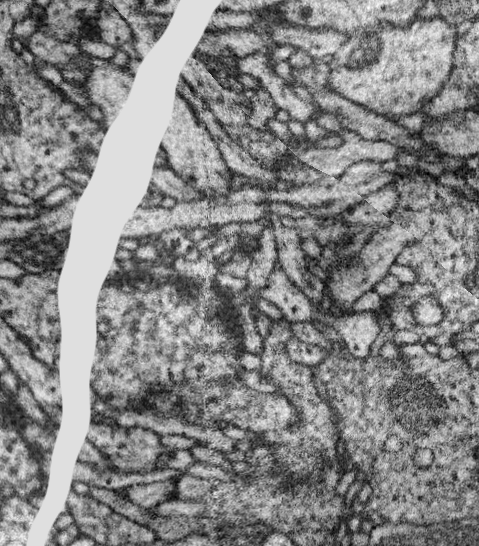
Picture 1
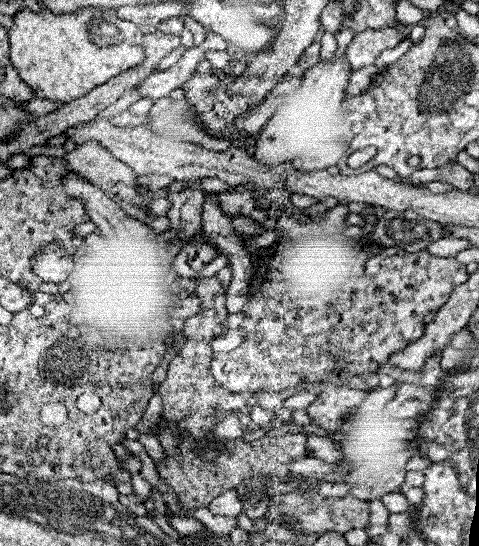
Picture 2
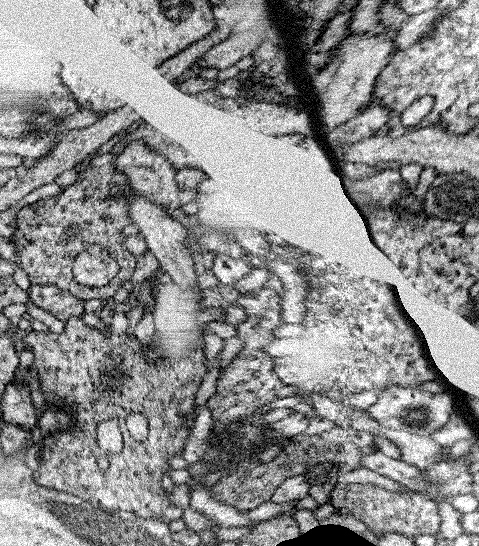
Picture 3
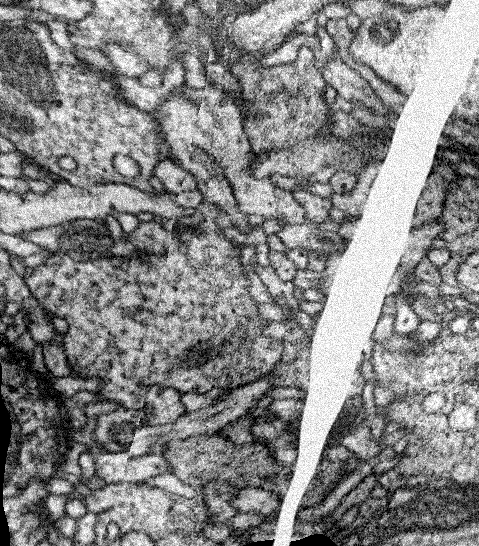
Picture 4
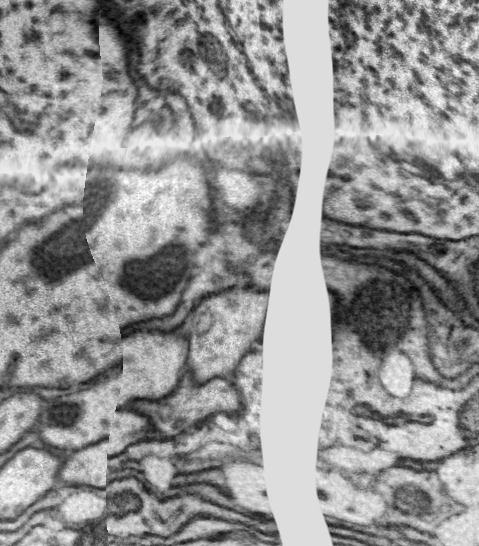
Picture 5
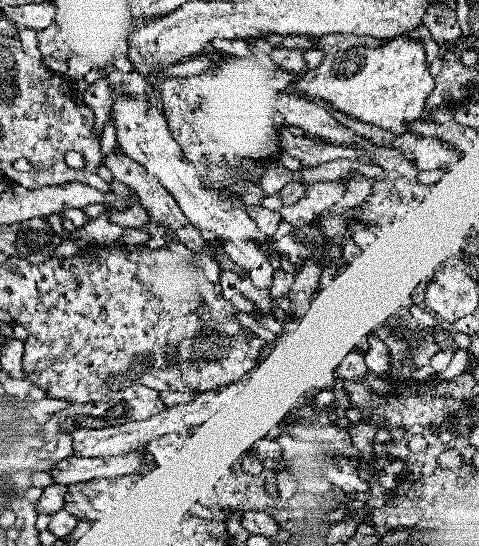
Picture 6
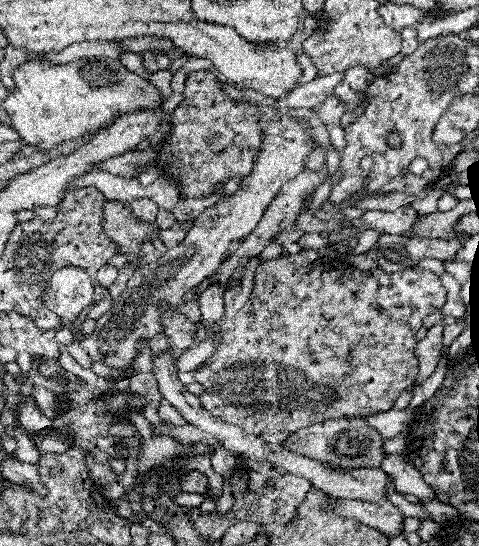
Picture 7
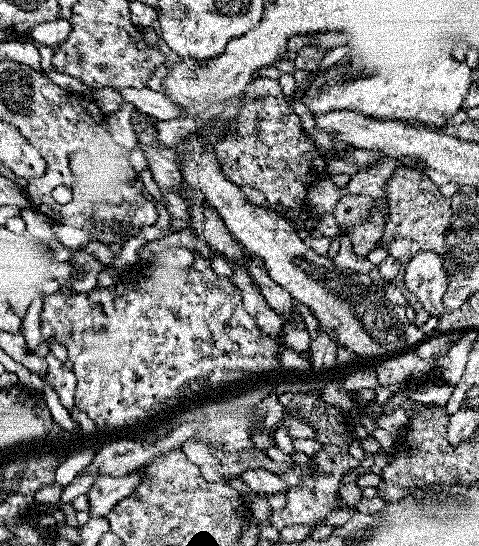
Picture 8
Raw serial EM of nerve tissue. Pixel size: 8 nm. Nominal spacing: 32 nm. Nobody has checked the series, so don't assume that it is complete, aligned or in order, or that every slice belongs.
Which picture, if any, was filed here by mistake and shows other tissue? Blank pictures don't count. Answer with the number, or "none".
5

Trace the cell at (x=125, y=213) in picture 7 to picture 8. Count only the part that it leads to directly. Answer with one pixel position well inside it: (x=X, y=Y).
(x=366, y=237)

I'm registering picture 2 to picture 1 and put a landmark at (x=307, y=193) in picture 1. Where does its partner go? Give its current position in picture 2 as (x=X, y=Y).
(x=167, y=151)

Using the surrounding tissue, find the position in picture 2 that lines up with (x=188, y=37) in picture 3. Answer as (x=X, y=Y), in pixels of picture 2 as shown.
(x=119, y=67)

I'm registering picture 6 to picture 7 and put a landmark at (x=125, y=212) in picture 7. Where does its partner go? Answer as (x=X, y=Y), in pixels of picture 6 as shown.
(x=314, y=197)

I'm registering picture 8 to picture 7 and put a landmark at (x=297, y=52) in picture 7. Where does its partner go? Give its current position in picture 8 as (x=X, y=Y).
(x=169, y=66)

